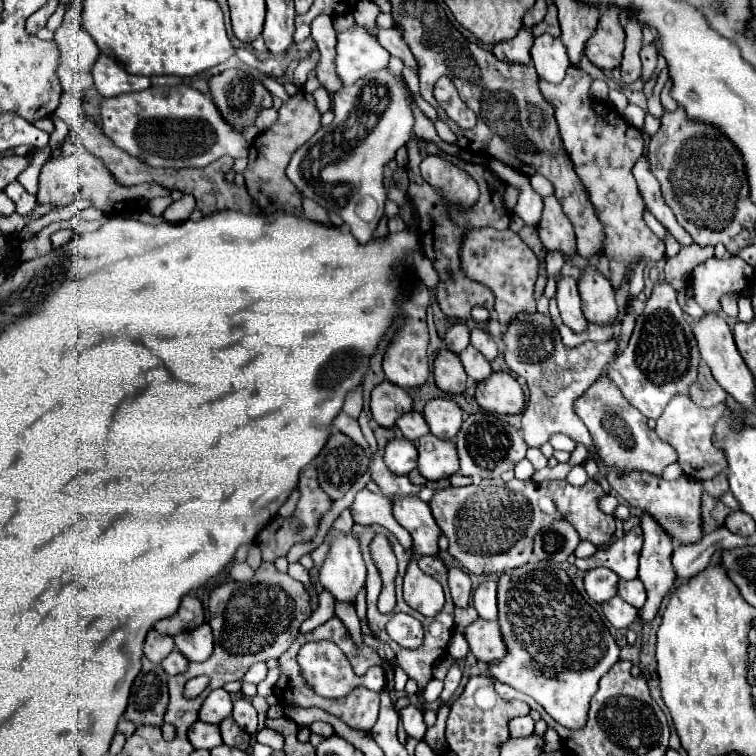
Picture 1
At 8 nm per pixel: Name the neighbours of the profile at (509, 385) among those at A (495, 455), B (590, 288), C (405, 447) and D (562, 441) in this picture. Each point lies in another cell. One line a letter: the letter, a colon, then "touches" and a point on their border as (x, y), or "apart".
A: touches (491, 411)
B: apart
C: apart
D: apart

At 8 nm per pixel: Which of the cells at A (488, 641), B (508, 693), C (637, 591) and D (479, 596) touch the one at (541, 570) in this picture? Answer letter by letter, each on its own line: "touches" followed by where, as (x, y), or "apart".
A: touches (503, 643)
B: touches (517, 690)
C: apart
D: touches (496, 599)

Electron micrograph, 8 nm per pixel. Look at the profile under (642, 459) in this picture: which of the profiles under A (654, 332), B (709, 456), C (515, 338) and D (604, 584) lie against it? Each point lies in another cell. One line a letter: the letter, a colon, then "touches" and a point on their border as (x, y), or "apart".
A: touches (624, 396)
B: touches (667, 443)
C: touches (581, 418)
D: apart

